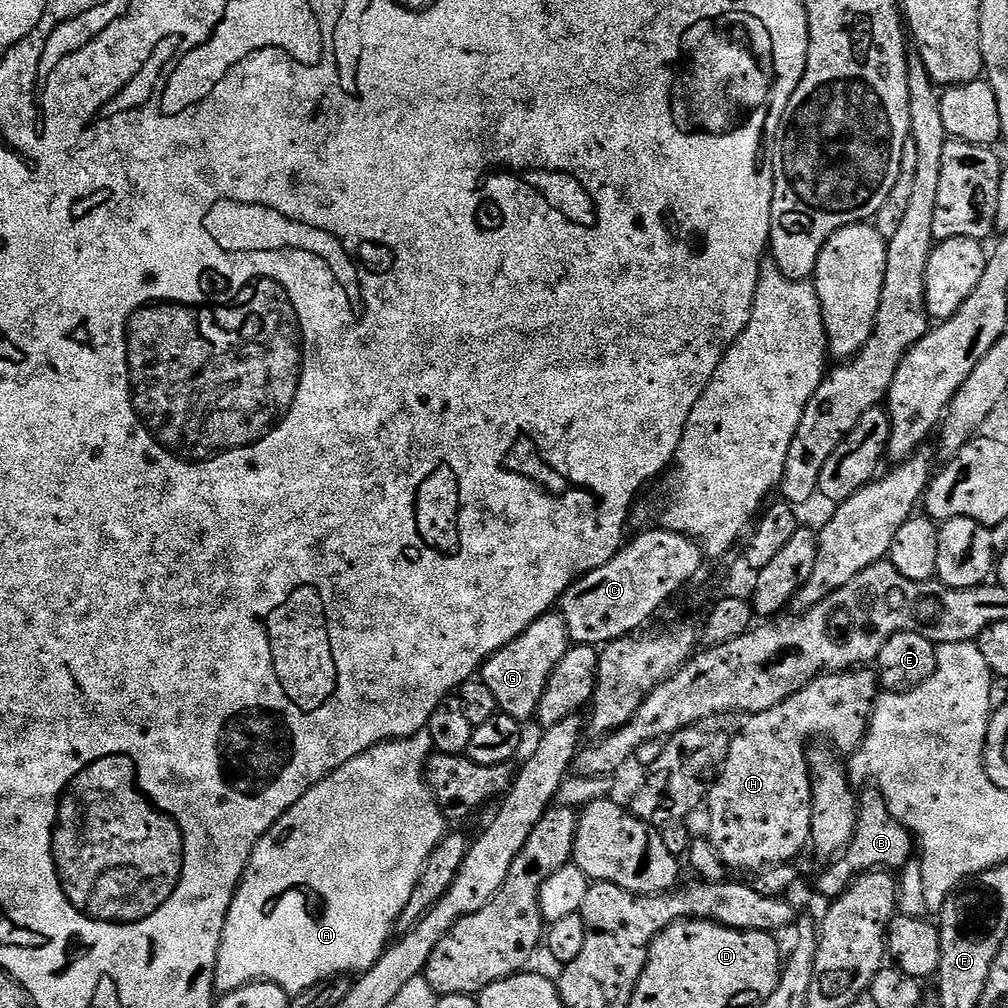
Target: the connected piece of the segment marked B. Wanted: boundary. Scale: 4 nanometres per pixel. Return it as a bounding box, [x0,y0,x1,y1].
[816,786,914,898]

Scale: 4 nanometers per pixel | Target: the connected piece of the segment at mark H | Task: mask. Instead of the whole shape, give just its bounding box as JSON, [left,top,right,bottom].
[706,671,877,872]

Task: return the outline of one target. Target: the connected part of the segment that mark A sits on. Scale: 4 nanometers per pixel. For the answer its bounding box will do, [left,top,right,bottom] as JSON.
[215,730,446,994]

